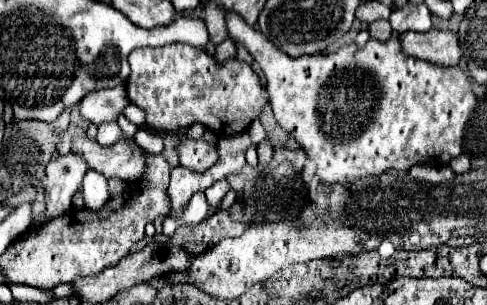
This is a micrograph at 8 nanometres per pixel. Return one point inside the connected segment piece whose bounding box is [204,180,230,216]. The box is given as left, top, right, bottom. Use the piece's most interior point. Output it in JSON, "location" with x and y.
{"location":[215,194]}

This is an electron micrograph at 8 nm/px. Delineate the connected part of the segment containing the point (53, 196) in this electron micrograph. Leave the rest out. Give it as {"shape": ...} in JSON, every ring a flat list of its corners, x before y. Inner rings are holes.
{"shape":[[74,154,52,158,46,164,46,212,32,222,32,230,70,210,72,194,82,186,86,170,86,162]]}

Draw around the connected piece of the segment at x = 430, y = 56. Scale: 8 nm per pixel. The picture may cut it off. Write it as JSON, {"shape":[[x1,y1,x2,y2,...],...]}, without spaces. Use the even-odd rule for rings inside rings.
{"shape":[[432,28,428,32,406,32,400,36,406,54,434,62,436,66,456,66,462,58,458,36,450,30]]}

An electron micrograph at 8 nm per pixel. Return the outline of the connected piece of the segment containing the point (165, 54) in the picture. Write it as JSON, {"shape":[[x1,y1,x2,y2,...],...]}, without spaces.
{"shape":[[184,42,160,48,138,48,128,56,128,62,132,68,126,80,128,96,132,104,144,108,146,124,160,132,174,132,200,122,218,138,240,134,250,128,252,120,256,120,268,104,268,92,248,64,236,58,218,64,204,48]]}

